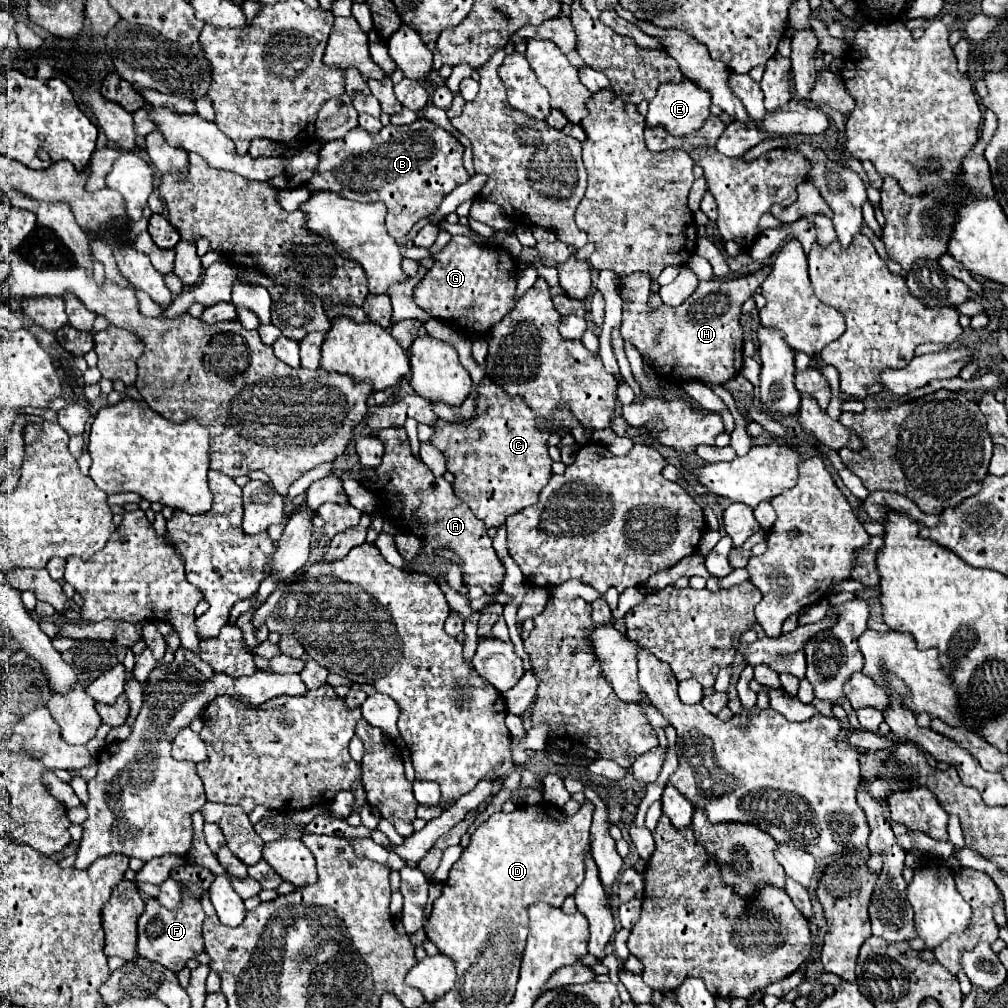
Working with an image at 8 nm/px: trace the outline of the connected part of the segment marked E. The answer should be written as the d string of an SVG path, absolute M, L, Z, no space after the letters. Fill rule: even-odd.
M687 78L679 84L661 84L657 88L657 96L649 102L647 126L653 128L661 124L673 136L691 134L691 132L697 132L709 118L709 106L711 106L711 94L705 88L699 88L697 84L691 84L691 80Z

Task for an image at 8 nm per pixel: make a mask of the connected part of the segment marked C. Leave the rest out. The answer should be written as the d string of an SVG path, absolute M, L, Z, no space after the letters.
M489 376L475 386L473 396L475 416L471 416L467 424L431 422L435 434L429 442L447 458L447 470L455 474L457 498L461 498L487 528L493 528L493 522L505 522L507 516L539 502L539 492L553 474L547 452L551 434L537 424L523 396L507 396Z

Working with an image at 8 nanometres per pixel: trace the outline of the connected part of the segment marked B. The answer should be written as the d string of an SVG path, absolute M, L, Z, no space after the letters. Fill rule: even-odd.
M421 118L409 126L383 126L377 134L363 130L361 126L347 132L347 136L327 142L319 150L319 164L307 182L309 190L329 190L355 202L385 202L387 204L387 232L393 238L403 238L423 218L429 218L439 208L441 200L459 184L465 184L471 176L463 168L465 148L453 134L439 128L437 124Z

